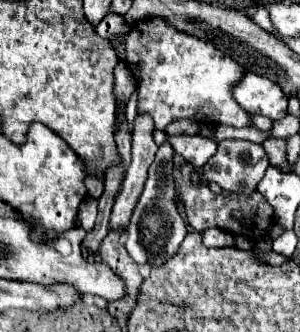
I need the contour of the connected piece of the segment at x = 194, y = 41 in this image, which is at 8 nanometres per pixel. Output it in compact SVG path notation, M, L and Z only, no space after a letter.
M159 18L135 24L123 40L111 38L109 44L113 50L117 50L117 46L125 46L125 56L119 56L119 62L127 64L129 72L137 80L137 114L149 114L155 122L155 128L165 130L171 122L181 118L199 120L199 124L211 126L249 126L247 112L241 110L237 102L233 102L233 96L229 96L229 86L241 78L243 68L233 62L233 58L213 48L213 44L179 32Z

